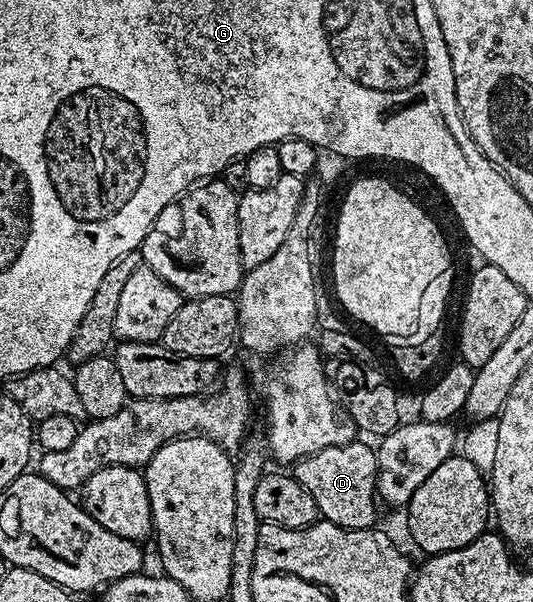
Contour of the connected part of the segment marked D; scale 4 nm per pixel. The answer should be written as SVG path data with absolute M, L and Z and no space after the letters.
M358 438L343 446L327 446L325 450L319 450L298 460L296 464L292 465L291 474L299 482L299 486L303 486L303 490L307 490L307 494L311 494L311 498L315 498L318 513L335 526L372 528L378 523L377 454L372 443Z

